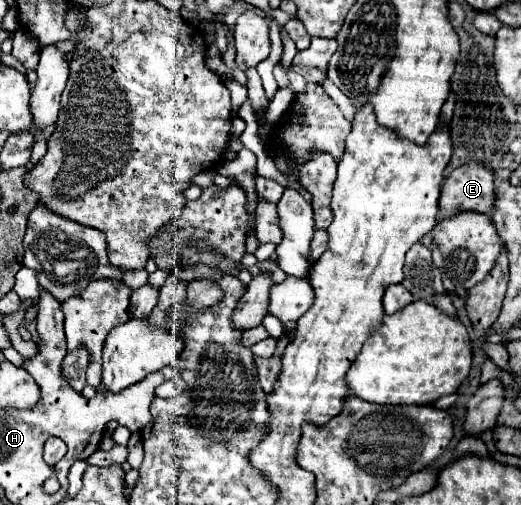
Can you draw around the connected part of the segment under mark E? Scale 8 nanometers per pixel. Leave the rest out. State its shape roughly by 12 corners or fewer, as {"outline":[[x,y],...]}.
{"outline":[[480,163],[442,185],[440,217],[490,213],[494,173]]}

